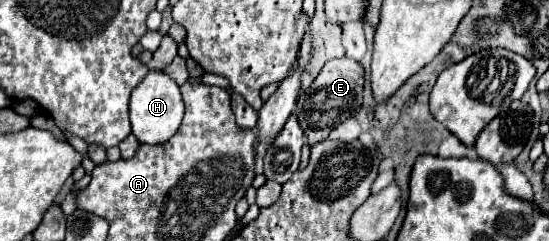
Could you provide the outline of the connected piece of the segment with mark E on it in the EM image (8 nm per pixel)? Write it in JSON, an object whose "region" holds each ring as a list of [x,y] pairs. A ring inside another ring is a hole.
{"region":[[[349,57],[327,61],[325,67],[321,69],[321,73],[317,75],[317,79],[311,83],[311,87],[297,99],[295,113],[307,135],[309,147],[327,139],[329,133],[341,121],[351,119],[357,113],[357,109],[361,107],[361,101],[363,101],[363,67]]]}

